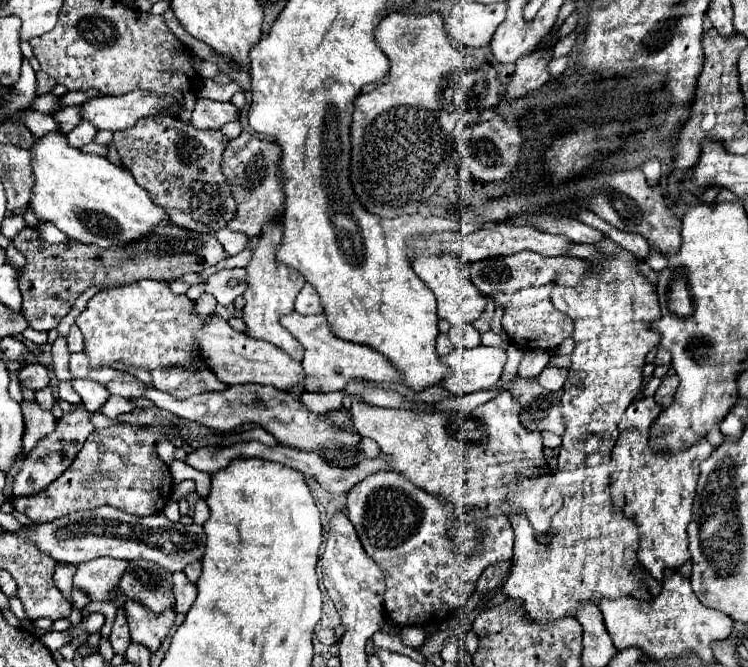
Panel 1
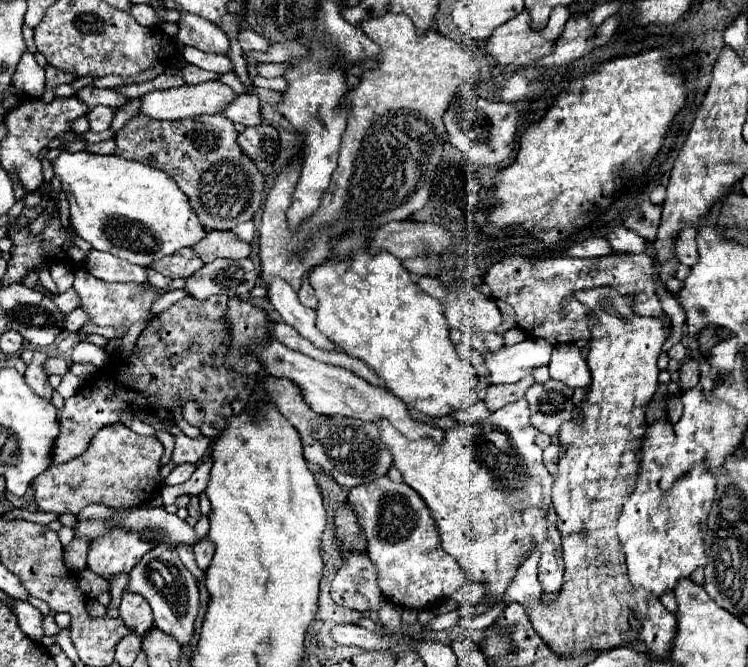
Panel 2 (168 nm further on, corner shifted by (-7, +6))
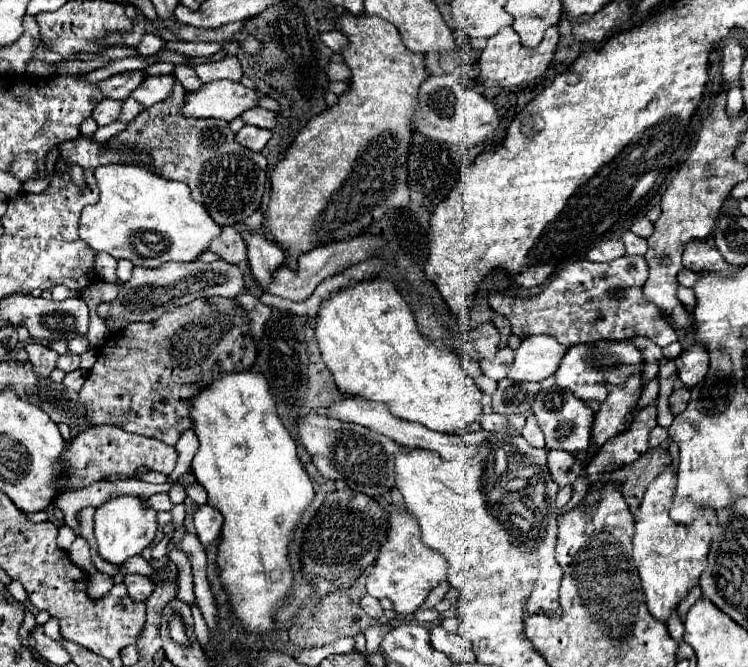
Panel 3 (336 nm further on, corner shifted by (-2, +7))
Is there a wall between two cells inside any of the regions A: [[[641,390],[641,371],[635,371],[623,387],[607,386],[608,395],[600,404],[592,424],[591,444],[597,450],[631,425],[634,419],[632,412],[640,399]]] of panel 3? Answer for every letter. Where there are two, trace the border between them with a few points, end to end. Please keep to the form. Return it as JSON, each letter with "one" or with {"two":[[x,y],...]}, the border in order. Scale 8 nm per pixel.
{"A":"one"}

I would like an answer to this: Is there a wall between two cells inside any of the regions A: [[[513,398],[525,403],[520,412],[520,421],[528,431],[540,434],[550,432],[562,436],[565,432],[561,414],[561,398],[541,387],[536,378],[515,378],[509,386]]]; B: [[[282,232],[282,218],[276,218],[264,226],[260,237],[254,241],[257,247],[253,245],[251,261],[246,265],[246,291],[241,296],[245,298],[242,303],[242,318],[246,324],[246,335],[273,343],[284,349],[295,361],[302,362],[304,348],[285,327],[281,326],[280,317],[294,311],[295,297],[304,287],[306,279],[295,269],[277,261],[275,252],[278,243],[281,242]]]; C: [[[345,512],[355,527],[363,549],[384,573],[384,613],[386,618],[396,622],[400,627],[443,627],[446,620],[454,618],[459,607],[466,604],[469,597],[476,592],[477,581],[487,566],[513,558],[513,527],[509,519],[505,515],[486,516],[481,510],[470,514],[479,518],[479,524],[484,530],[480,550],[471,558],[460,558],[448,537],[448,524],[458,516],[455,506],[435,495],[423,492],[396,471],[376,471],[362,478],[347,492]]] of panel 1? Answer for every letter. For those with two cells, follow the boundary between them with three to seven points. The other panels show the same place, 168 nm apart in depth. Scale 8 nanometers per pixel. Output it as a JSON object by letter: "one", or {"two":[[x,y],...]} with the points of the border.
{"A":"one","B":"one","C":"one"}

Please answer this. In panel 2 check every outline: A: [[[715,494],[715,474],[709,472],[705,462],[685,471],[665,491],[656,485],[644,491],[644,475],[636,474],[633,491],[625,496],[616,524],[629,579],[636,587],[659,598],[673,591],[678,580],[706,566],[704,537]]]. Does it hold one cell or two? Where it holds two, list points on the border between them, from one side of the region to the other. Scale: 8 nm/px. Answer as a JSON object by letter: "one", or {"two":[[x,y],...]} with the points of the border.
{"A":"one"}

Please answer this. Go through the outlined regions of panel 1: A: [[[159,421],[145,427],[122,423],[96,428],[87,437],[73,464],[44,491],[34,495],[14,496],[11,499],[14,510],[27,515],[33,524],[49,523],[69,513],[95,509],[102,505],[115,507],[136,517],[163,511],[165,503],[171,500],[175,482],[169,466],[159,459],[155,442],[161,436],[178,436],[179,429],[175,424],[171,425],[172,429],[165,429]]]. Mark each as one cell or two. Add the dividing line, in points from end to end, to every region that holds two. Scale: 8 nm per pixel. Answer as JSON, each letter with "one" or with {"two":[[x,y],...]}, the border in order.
{"A":"one"}

